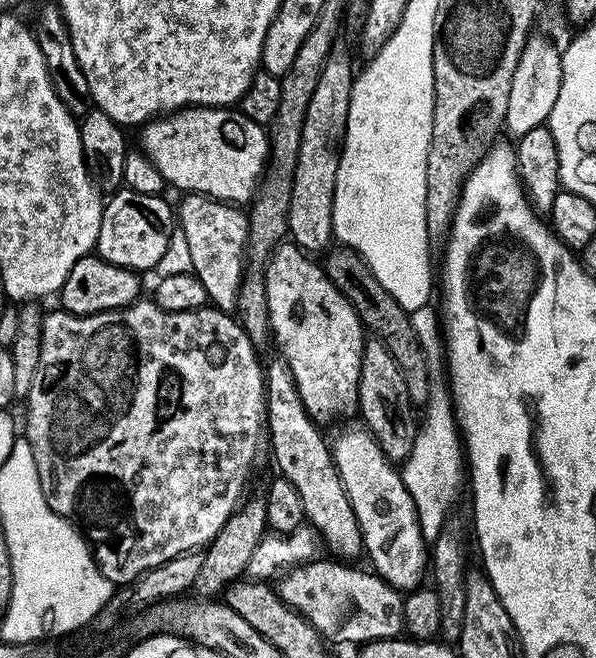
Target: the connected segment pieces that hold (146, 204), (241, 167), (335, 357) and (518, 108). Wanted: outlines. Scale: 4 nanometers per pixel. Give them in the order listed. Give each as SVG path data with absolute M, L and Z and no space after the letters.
M117 190L107 197L95 251L107 264L130 268L137 274L155 269L156 263L166 254L174 231L174 208L164 201L163 195L138 194L131 190Z
M193 106L157 116L139 129L139 151L158 166L165 185L181 188L181 193L209 196L233 206L244 206L256 195L264 165L268 163L268 134L265 125L252 121L241 110Z
M282 242L270 253L266 263L263 265L262 279L266 286L266 298L268 299L268 327L271 335L278 340L280 348L279 355L283 356L284 361L290 366L290 370L294 374L294 382L298 386L298 392L302 398L302 402L306 406L306 410L312 415L313 420L317 422L325 422L324 420L332 420L339 412L348 411L353 402L359 401L360 398L360 371L362 370L362 354L364 353L364 345L366 343L366 329L360 323L360 314L353 308L352 304L332 285L328 279L328 273L324 271L319 263L315 264L315 259L309 258L301 249L297 248L291 242Z
M529 35L524 44L522 54L518 58L518 66L514 66L514 82L510 82L510 102L506 106L503 127L506 132L508 128L513 138L525 136L530 130L541 127L547 121L550 110L557 101L562 82L561 49L556 49L556 44L547 35L536 35Z

